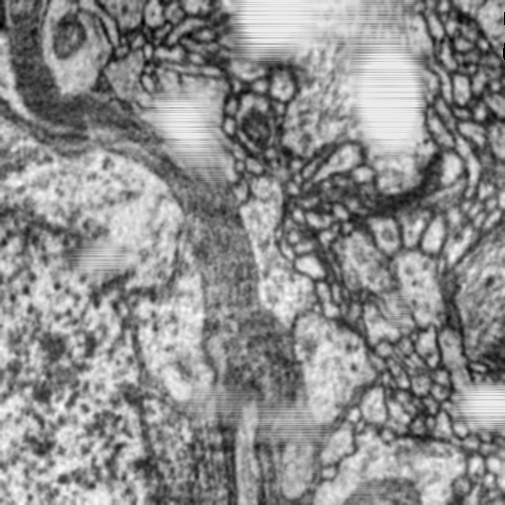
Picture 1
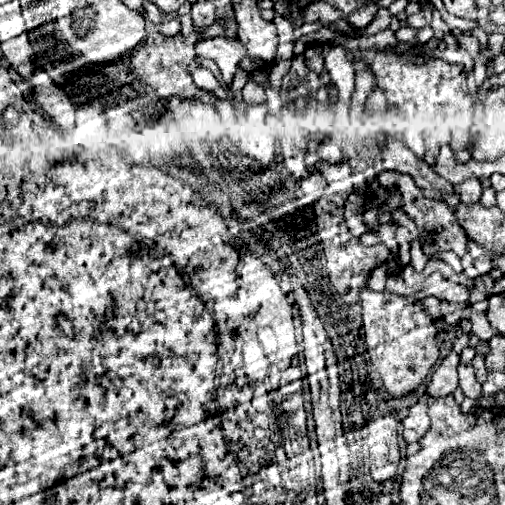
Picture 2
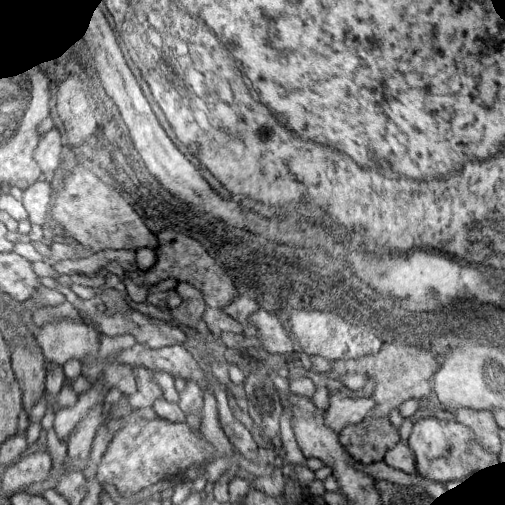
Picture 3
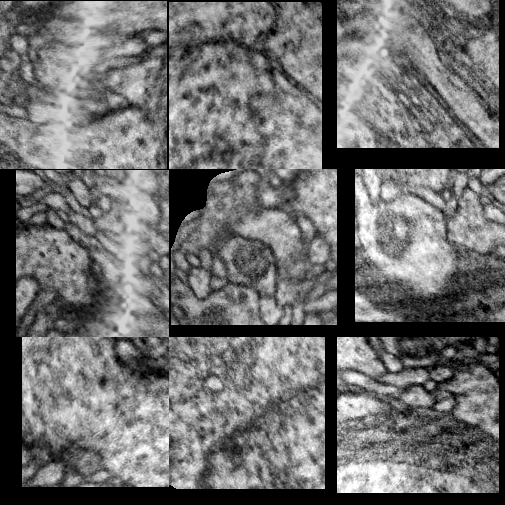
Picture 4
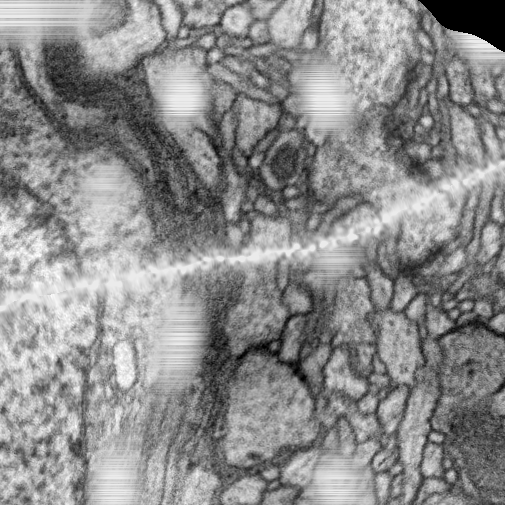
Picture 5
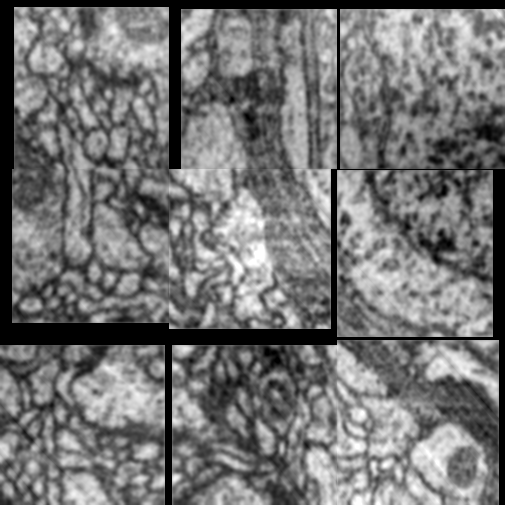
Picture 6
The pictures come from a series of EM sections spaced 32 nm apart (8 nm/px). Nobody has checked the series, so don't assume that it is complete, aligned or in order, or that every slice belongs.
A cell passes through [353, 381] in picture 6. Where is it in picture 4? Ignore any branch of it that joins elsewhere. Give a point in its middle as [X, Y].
[346, 407]

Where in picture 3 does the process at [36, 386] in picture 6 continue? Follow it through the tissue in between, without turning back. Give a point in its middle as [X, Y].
[71, 486]

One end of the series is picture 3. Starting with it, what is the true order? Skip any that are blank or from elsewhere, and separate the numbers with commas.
3, 2, 6, 5, 1, 4

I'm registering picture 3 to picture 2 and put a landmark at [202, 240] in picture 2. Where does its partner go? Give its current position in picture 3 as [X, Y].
[343, 194]

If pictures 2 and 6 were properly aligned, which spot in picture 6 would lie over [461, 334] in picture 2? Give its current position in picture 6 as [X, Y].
[153, 168]

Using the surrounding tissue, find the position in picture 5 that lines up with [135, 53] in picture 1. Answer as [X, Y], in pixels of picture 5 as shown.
[195, 51]

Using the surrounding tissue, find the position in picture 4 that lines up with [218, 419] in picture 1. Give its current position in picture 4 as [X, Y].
[400, 63]

